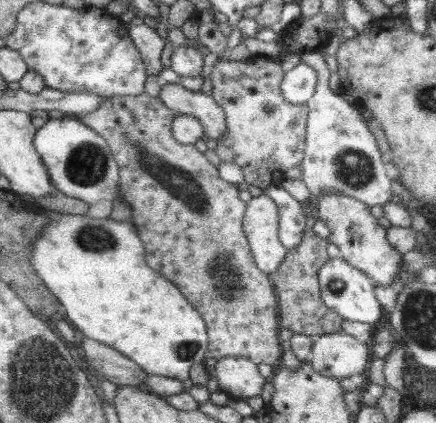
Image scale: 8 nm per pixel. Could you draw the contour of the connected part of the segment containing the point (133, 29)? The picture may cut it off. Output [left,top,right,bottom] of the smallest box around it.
[127,22,165,76]

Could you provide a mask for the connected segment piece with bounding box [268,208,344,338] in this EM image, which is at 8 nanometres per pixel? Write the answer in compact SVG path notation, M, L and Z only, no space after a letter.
M307 208L304 228L304 237L301 244L287 251L286 257L274 274L268 274L270 282L276 292L278 300L277 315L279 326L288 328L293 333L305 334L315 338L326 333L340 333L342 318L337 312L327 308L320 299L318 272L330 260L327 254L329 242L313 232L314 223L318 217L314 210Z

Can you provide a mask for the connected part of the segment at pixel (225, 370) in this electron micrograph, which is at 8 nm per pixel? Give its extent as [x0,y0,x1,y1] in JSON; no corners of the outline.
[214,357,265,398]

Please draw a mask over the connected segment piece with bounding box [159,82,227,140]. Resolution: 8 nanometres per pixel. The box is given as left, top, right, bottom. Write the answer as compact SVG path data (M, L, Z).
M162 83L159 99L176 114L197 118L209 138L218 140L227 129L225 112L206 92L190 91L177 83Z

